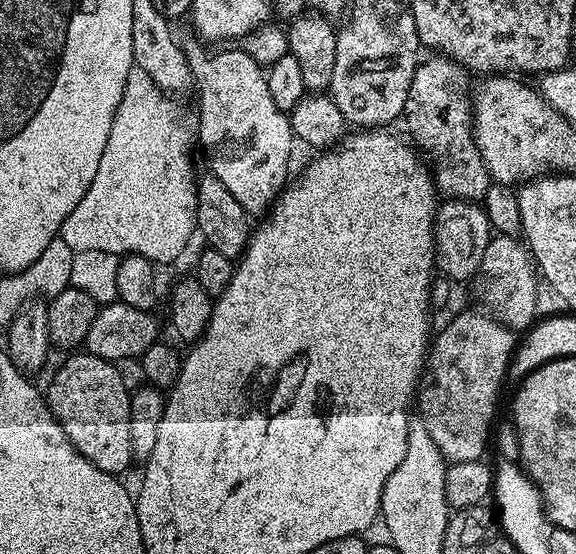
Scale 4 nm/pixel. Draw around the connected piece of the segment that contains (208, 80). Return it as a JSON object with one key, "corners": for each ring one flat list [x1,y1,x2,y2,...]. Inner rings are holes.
{"corners":[[245,49,226,50,207,57,198,70,198,80,199,76,200,124,197,123,196,132,199,145,201,142,206,152,211,175,226,186,245,212,263,215,276,202,289,179,288,162,294,137,287,113,274,104,263,67]]}

